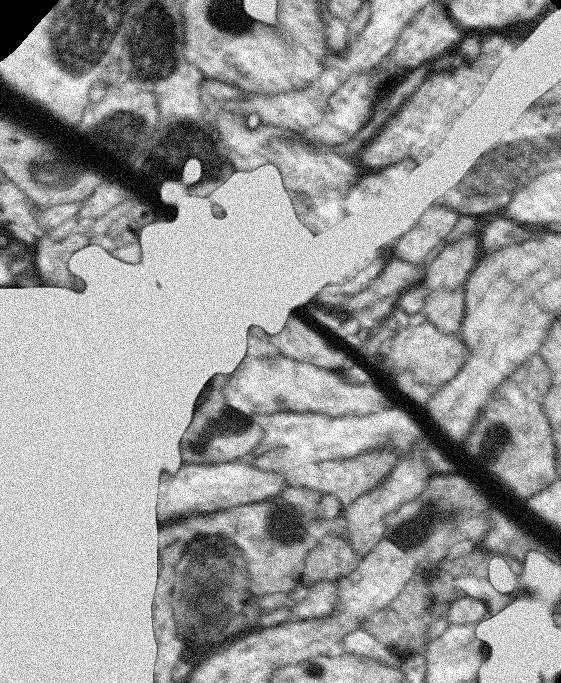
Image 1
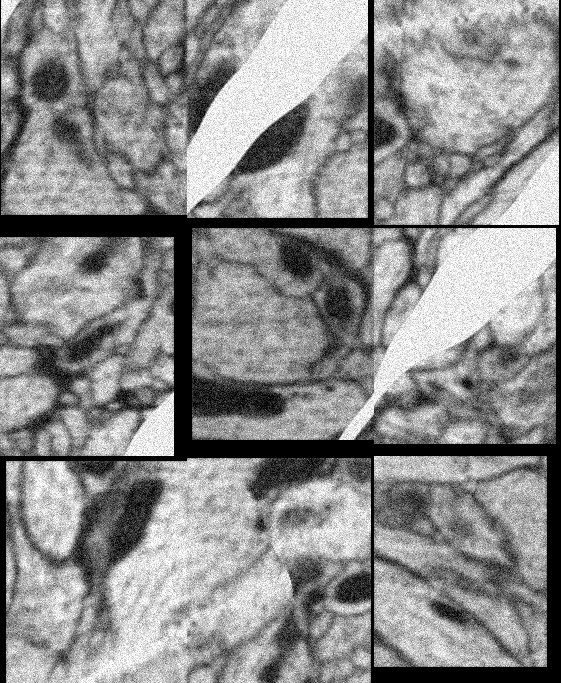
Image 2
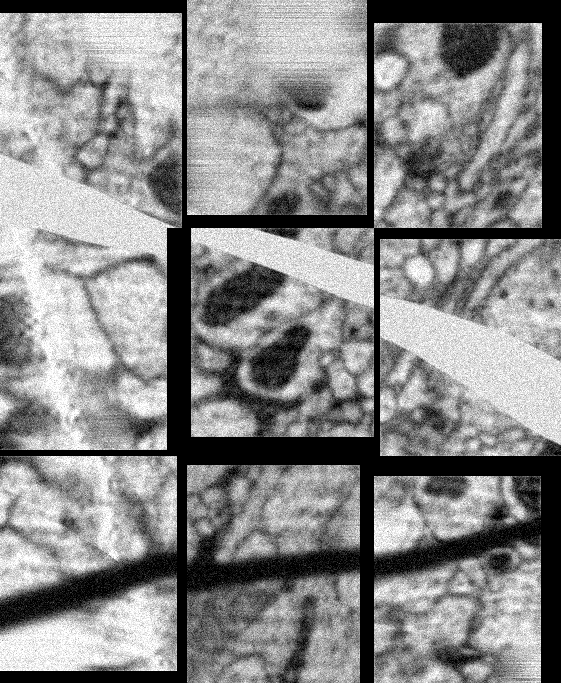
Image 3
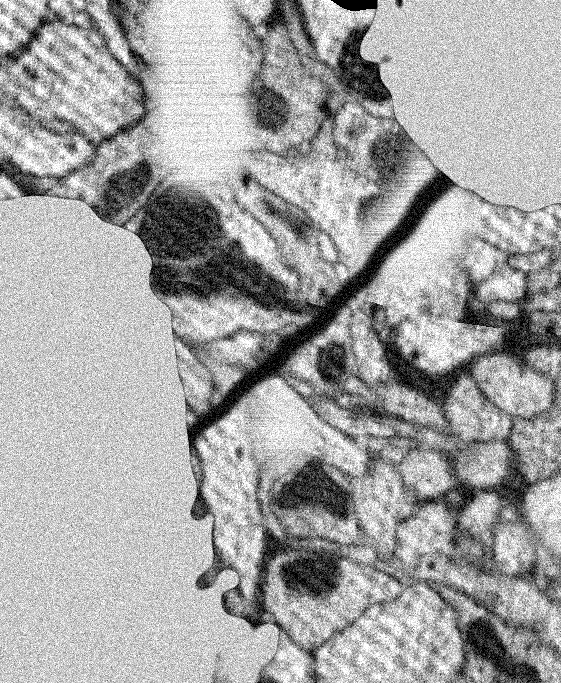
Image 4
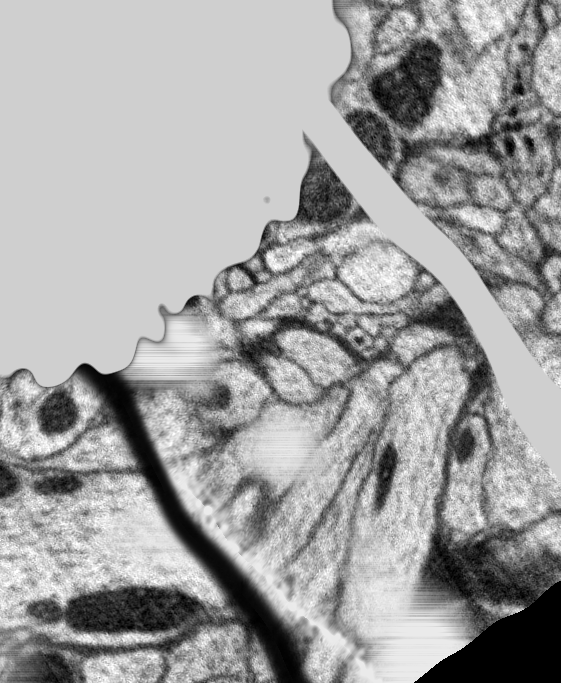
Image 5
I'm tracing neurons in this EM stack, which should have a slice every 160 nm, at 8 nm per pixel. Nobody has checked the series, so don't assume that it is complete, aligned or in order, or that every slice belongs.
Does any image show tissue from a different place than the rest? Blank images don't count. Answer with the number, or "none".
none

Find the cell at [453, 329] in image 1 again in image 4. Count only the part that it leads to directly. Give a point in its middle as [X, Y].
[427, 473]

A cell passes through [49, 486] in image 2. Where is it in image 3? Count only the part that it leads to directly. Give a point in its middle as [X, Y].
[58, 44]

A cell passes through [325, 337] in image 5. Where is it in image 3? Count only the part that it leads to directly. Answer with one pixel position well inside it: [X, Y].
[218, 429]

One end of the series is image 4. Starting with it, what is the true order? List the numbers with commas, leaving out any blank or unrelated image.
4, 1, 3, 2, 5

